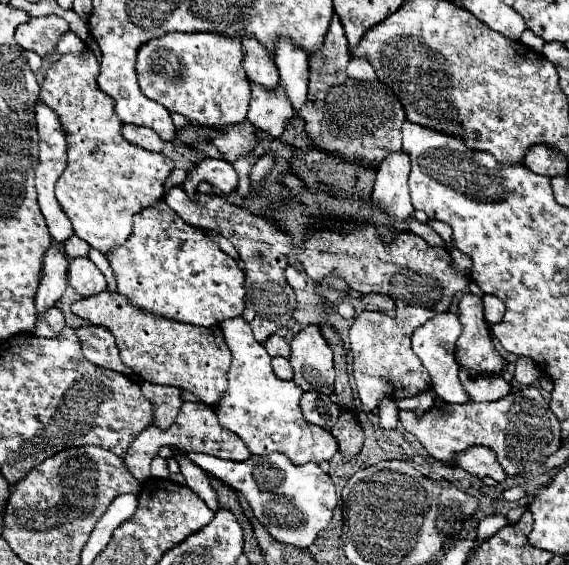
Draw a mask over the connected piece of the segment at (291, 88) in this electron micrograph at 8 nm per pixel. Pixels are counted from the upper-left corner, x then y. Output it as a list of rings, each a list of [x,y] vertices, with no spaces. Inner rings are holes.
[[[280,40],[274,50],[274,62],[280,70],[282,88],[286,90],[286,96],[292,102],[292,108],[298,112],[308,100],[306,98],[308,78],[310,78],[308,56],[304,50],[294,48],[294,44]]]

